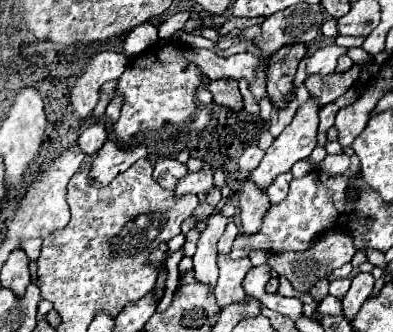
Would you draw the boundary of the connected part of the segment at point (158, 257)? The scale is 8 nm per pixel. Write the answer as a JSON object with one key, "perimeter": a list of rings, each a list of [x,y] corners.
{"perimeter":[[[167,242],[159,244],[159,246],[157,246],[157,248],[149,254],[149,258],[147,258],[147,262],[149,262],[149,264],[153,264],[157,272],[161,272],[161,268],[163,268],[163,262],[165,262],[165,252],[167,252]]]}

